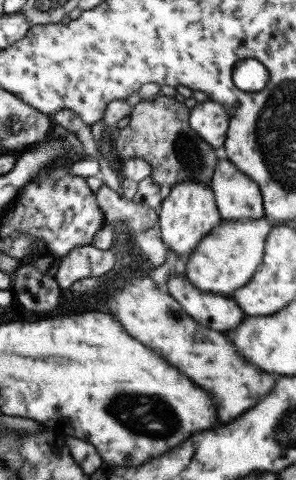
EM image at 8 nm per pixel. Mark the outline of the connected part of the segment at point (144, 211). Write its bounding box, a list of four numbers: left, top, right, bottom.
[96,183,159,235]

